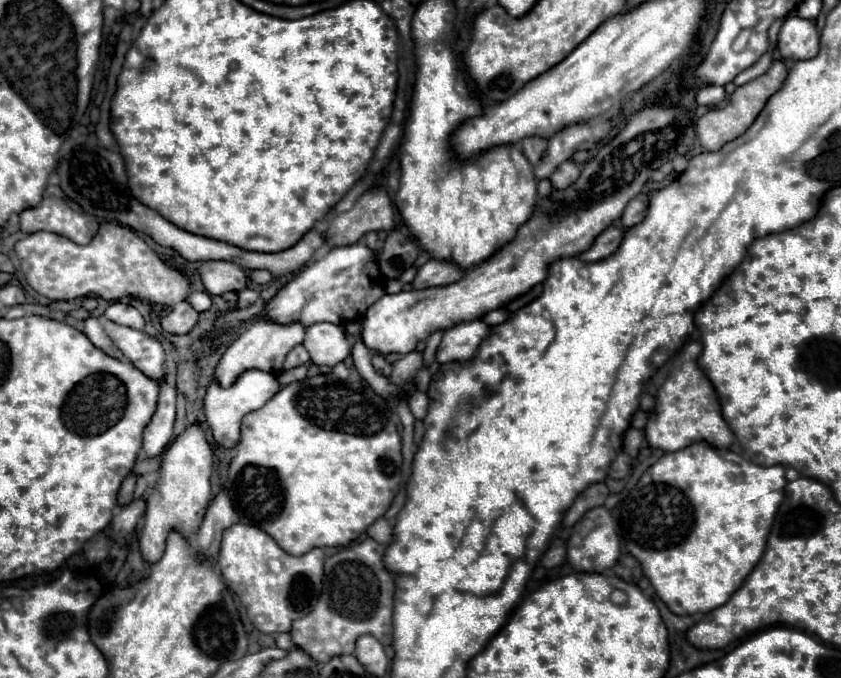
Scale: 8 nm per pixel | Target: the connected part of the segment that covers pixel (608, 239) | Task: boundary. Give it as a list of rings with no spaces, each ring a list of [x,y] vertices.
[[[610,225],[606,231],[602,231],[602,235],[598,235],[598,239],[594,239],[594,243],[588,251],[582,251],[578,255],[578,259],[592,263],[592,261],[600,261],[604,257],[610,257],[618,249],[618,245],[622,243],[622,235],[624,235],[622,229],[618,229],[616,225]]]

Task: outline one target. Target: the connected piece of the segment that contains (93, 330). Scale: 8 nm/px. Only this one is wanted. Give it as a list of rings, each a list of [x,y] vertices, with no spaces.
[[[86,317],[84,319],[84,329],[82,329],[84,333],[86,333],[86,337],[98,347],[98,349],[102,349],[106,355],[110,355],[110,357],[116,357],[116,359],[126,359],[124,355],[122,355],[122,351],[112,343],[112,339],[104,333],[104,329],[102,329],[102,323],[100,323],[100,319],[98,317]]]

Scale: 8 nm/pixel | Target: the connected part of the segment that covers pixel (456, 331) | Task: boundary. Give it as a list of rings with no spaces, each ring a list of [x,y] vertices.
[[[466,321],[458,323],[444,331],[444,337],[436,349],[436,361],[438,363],[450,363],[450,361],[468,361],[474,357],[478,345],[482,339],[486,339],[490,333],[490,327],[480,321]]]

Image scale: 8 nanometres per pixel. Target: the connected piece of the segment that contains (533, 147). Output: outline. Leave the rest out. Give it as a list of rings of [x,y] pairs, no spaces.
[[[526,137],[526,139],[520,141],[520,145],[522,145],[524,155],[530,159],[530,163],[536,165],[536,163],[542,159],[548,141],[546,141],[544,137]]]

